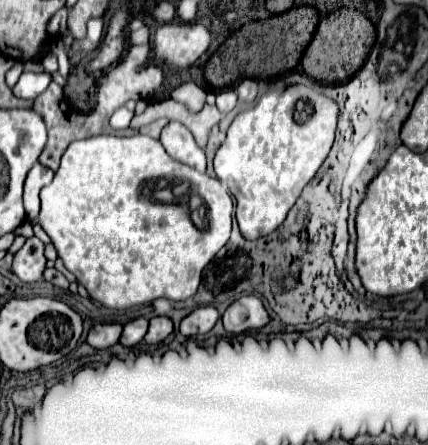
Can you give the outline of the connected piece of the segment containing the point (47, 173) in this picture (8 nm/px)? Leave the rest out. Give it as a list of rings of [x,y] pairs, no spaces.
[[[36,163],[30,169],[30,173],[26,177],[26,183],[24,183],[24,209],[26,209],[26,215],[28,215],[30,221],[38,217],[38,211],[40,211],[38,193],[44,185],[48,185],[52,181],[52,177],[54,177],[54,173],[40,163]]]

